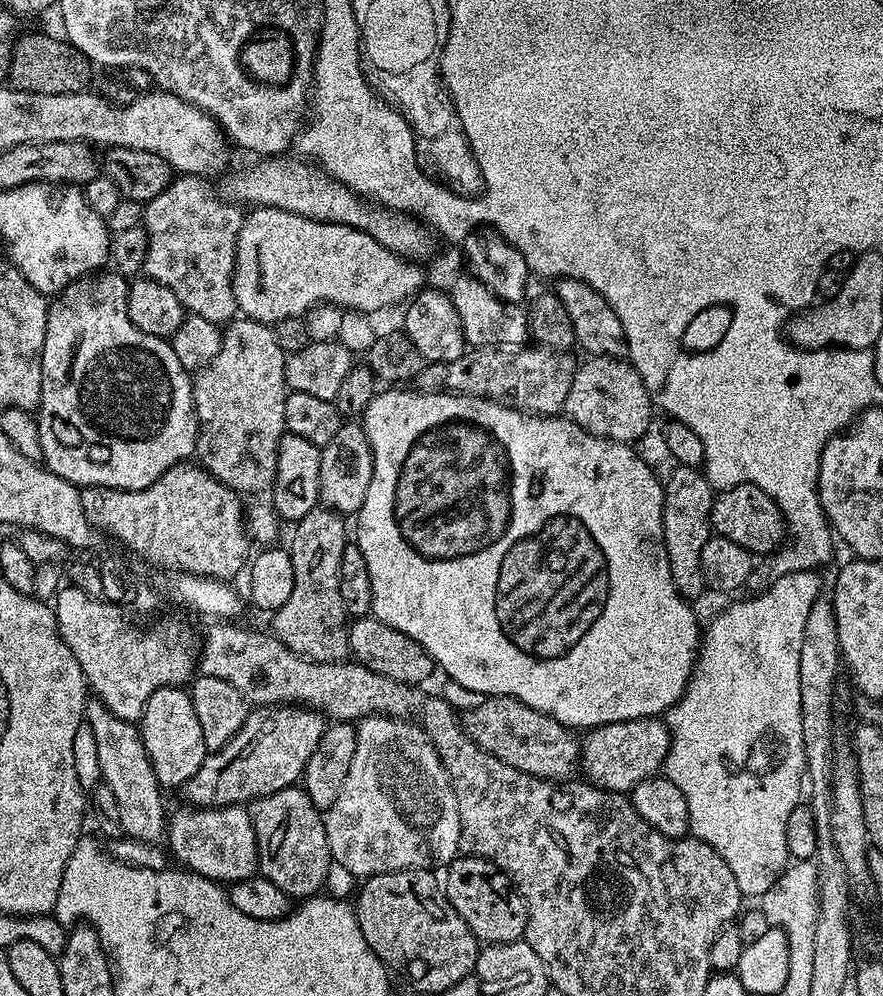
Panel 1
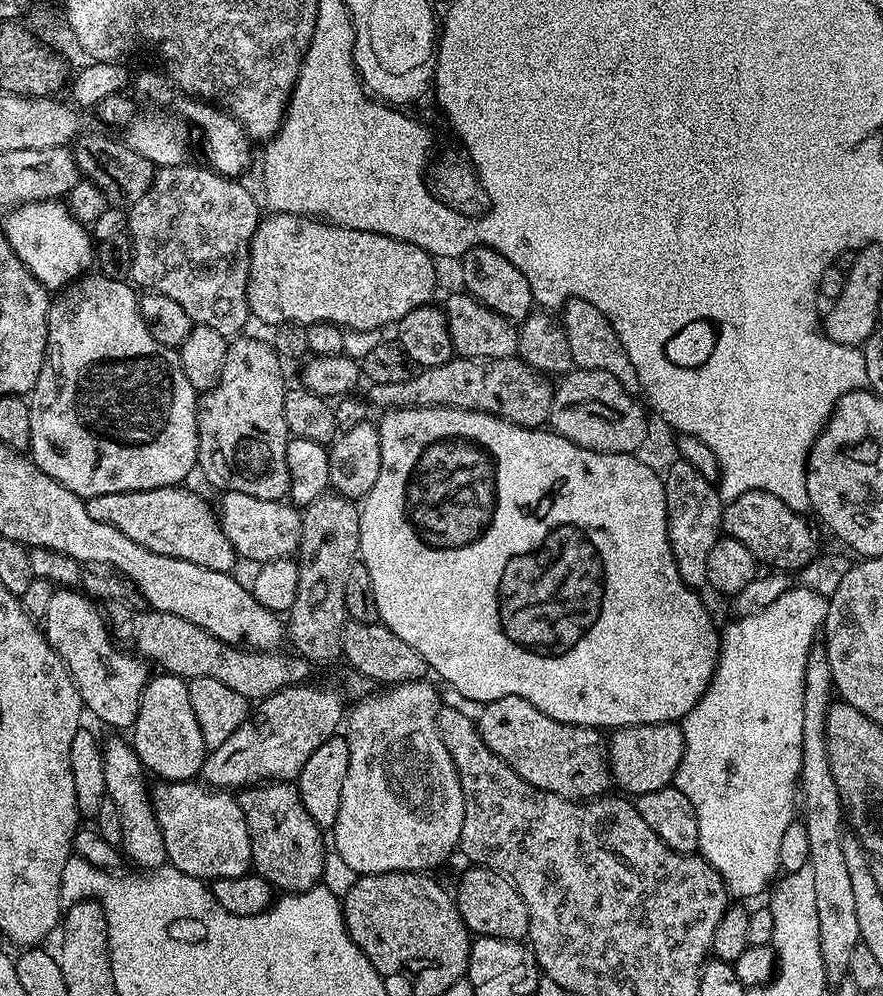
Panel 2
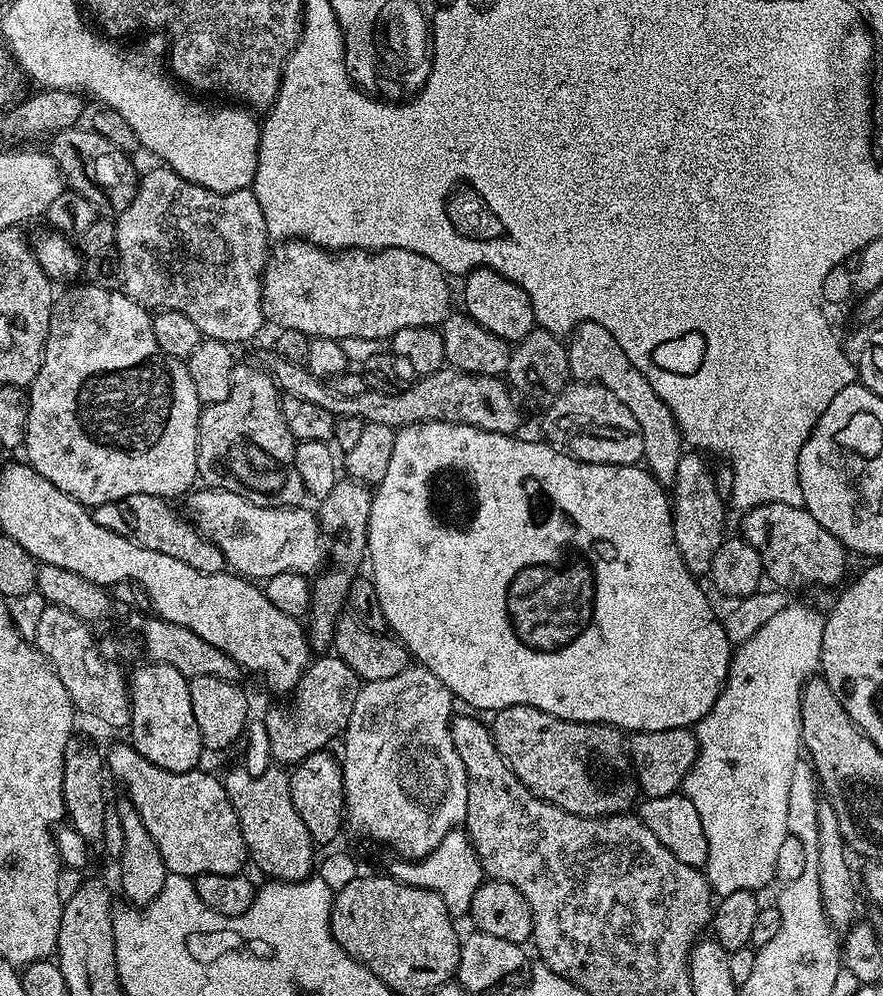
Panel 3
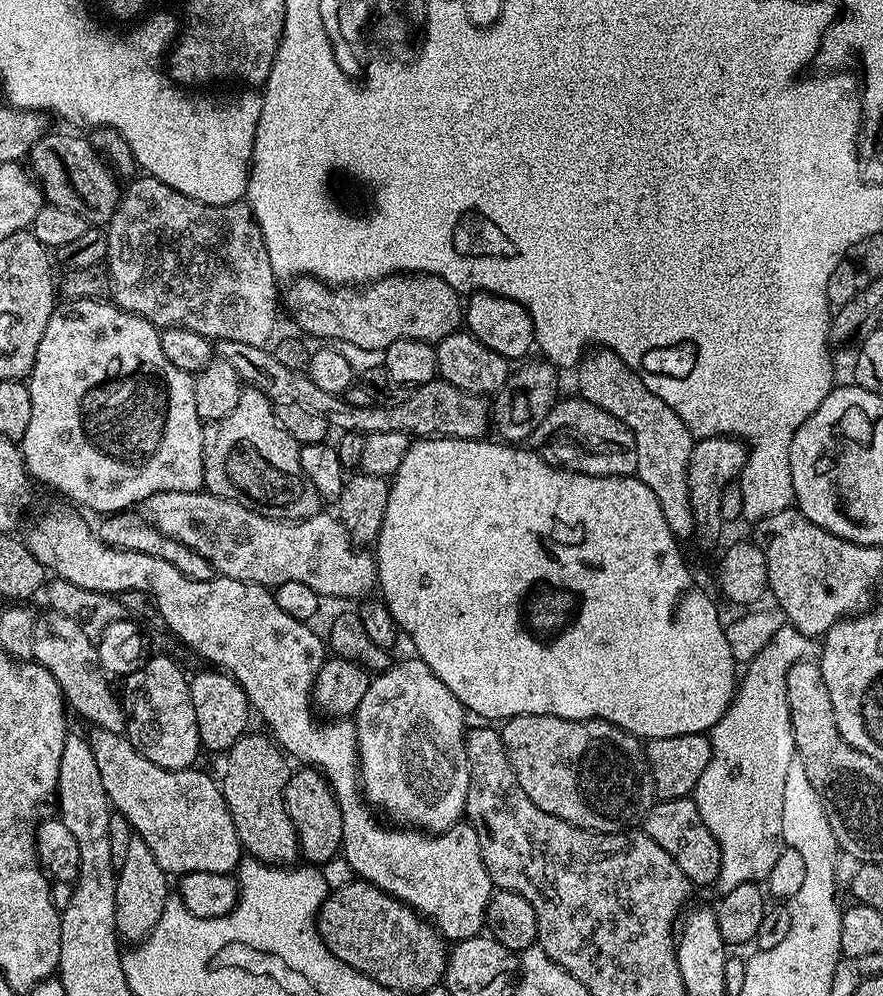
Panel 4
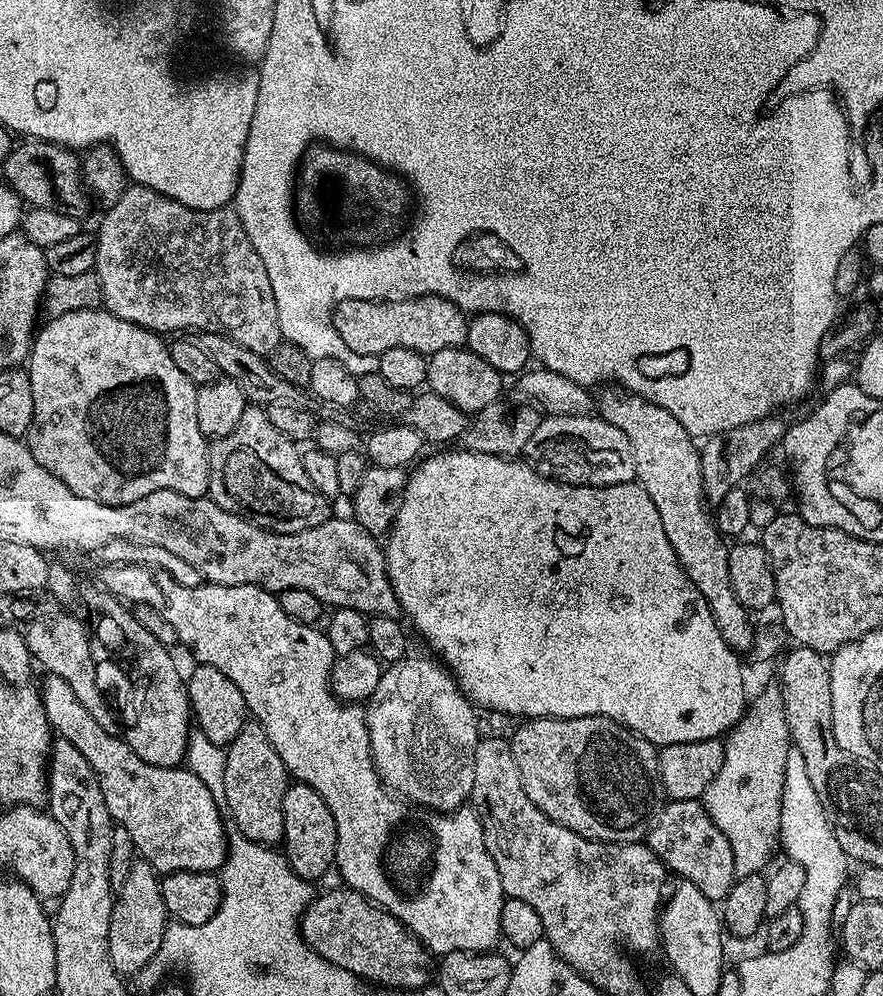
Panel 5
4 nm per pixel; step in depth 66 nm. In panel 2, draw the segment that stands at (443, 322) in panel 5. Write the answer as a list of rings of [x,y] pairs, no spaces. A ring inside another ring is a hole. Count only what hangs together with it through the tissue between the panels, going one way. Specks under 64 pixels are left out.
[[[277,212],[268,214],[261,219],[256,227],[256,233],[250,246],[250,258],[248,259],[248,311],[253,317],[256,316],[264,324],[277,326],[280,324],[294,323],[309,326],[311,324],[327,324],[329,322],[337,327],[352,332],[372,332],[375,328],[384,328],[387,324],[395,325],[410,310],[418,310],[424,304],[432,304],[432,295],[436,292],[436,264],[437,261],[427,252],[413,244],[407,244],[404,240],[395,240],[389,236],[383,236],[377,232],[366,230],[354,230],[342,228],[321,222],[316,218],[306,216],[294,216],[289,212]]]

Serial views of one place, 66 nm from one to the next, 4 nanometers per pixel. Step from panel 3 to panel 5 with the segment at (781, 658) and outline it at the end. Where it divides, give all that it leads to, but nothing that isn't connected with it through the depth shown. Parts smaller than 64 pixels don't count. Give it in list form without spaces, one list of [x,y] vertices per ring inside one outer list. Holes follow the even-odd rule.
[[[776,686],[758,693],[753,700],[751,697],[744,716],[736,721],[724,740],[722,768],[706,786],[702,803],[714,826],[726,834],[730,850],[734,850],[737,877],[763,873],[781,847],[782,786],[786,778],[786,754],[791,747],[786,710]]]

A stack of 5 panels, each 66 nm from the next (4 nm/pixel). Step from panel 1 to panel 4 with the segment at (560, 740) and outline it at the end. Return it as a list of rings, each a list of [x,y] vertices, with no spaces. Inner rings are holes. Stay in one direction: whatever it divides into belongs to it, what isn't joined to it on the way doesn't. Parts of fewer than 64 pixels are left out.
[[[530,712],[516,714],[499,729],[500,742],[510,766],[518,778],[518,786],[526,790],[526,798],[562,818],[576,828],[591,832],[623,832],[643,825],[648,811],[657,803],[656,783],[648,765],[645,745],[631,731],[619,728],[610,720],[567,720],[551,714]]]

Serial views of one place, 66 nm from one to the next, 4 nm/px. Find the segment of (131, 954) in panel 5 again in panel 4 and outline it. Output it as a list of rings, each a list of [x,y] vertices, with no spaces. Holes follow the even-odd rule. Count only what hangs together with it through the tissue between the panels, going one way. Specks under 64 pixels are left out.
[[[133,835],[130,846],[126,846],[126,859],[116,873],[116,935],[121,941],[143,942],[152,933],[170,899],[168,880],[169,873],[158,866],[154,854],[150,854],[150,846],[140,836]]]

